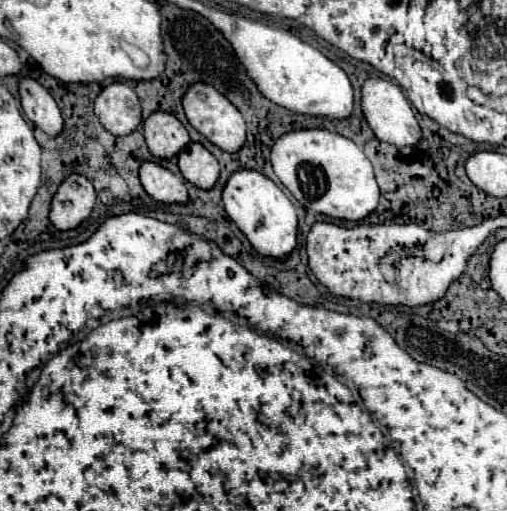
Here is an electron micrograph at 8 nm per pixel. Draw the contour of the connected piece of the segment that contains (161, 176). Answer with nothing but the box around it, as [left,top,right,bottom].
[139,161,187,203]

